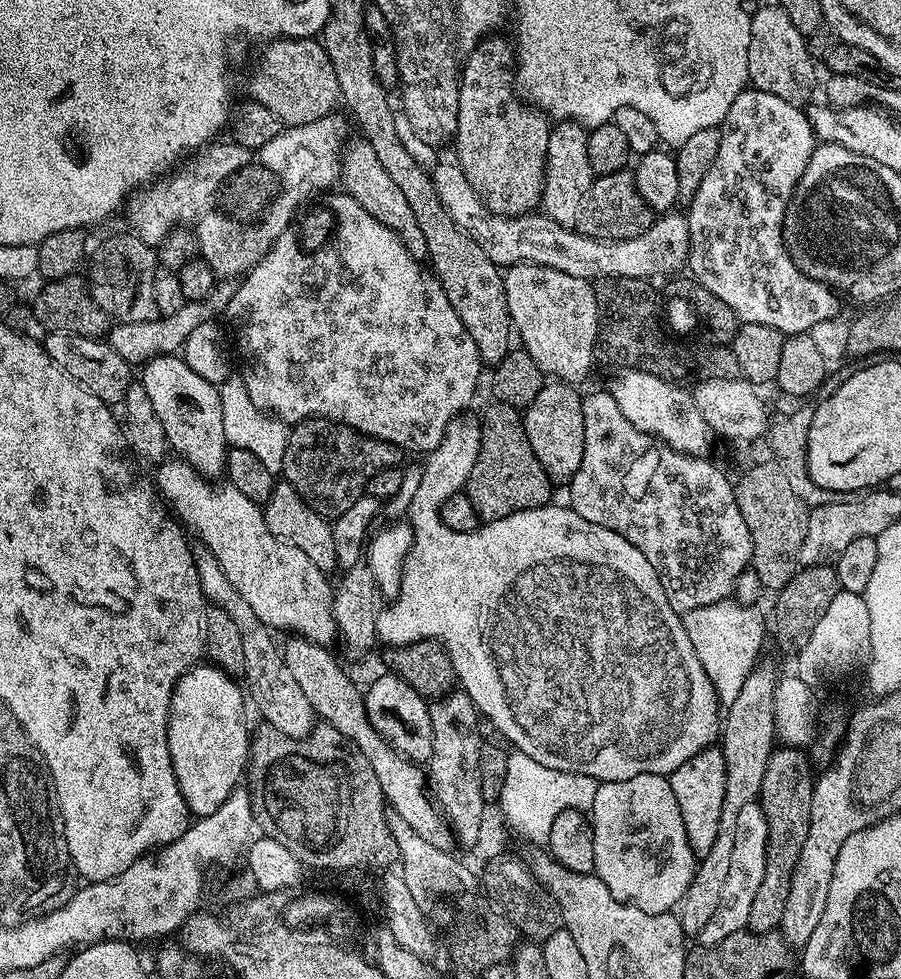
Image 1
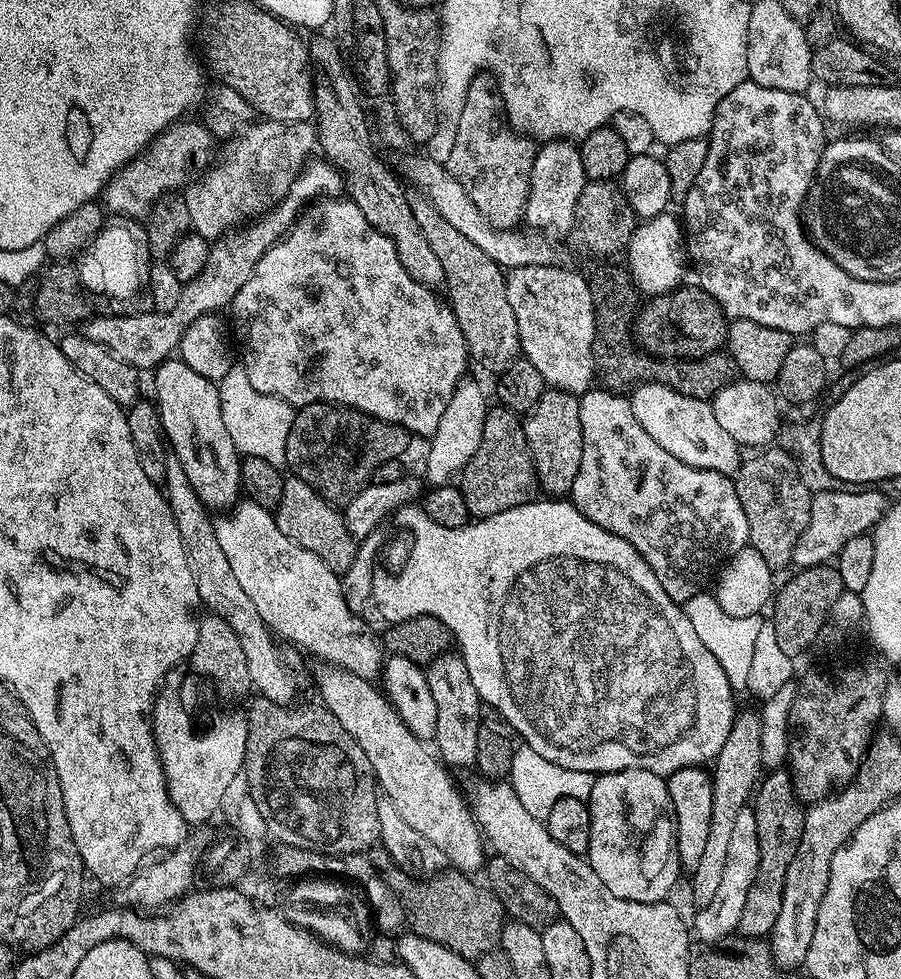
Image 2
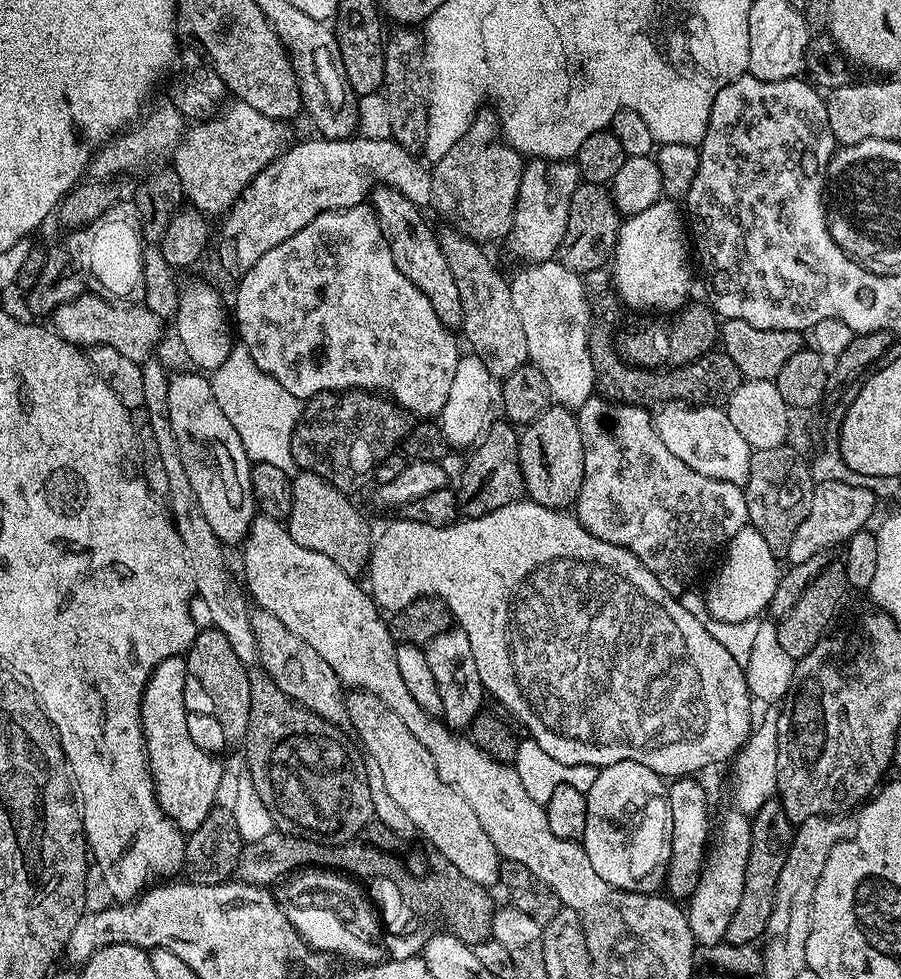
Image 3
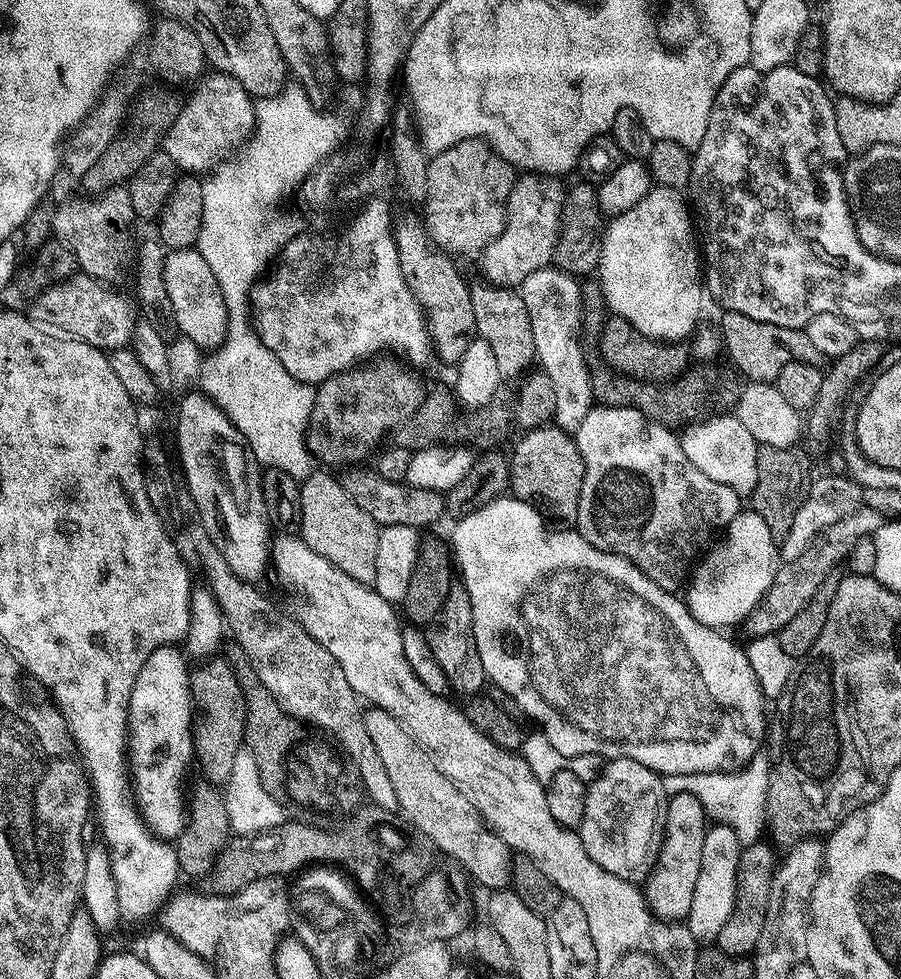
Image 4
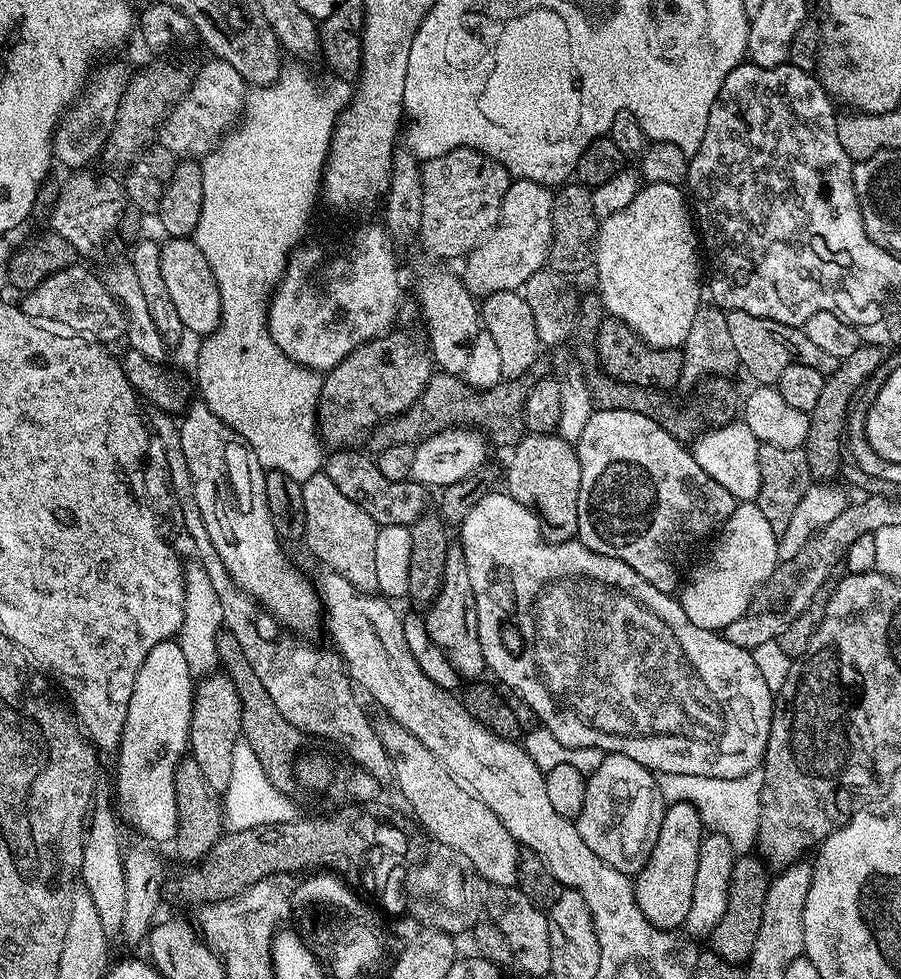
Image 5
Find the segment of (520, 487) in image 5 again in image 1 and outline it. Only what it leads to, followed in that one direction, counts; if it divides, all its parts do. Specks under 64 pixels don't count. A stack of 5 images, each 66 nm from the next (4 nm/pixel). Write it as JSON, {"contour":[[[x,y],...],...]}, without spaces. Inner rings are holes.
{"contour":[[[553,379],[551,382],[545,382],[542,390],[538,390],[538,398],[530,402],[530,406],[523,409],[524,429],[526,438],[530,438],[530,446],[542,462],[542,470],[552,480],[553,485],[567,485],[574,478],[578,466],[582,466],[582,450],[584,449],[584,423],[582,422],[582,406],[584,401],[581,393],[576,393],[577,389],[571,384],[565,384],[564,381]]]}

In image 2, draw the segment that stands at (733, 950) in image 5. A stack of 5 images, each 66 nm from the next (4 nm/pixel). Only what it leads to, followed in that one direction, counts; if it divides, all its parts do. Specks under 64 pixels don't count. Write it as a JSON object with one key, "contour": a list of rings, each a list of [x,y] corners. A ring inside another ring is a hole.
{"contour":[[[784,766],[771,769],[759,781],[750,807],[754,822],[758,822],[758,872],[754,874],[754,882],[746,894],[736,932],[759,940],[771,937],[774,922],[778,922],[778,913],[782,910],[782,886],[786,886],[786,870],[790,870],[798,842],[802,842],[806,808],[796,796],[791,771]]]}

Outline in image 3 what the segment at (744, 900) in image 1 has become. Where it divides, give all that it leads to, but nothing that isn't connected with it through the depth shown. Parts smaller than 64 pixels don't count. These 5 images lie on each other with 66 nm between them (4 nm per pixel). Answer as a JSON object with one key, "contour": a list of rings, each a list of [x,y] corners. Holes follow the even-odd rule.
{"contour":[[[737,810],[730,812],[720,824],[720,833],[717,836],[715,833],[710,863],[700,875],[698,886],[686,904],[690,930],[697,945],[700,946],[718,944],[724,940],[726,926],[730,926],[730,918],[734,918],[734,910],[738,910],[738,901],[742,898],[742,882],[746,882],[746,862],[750,862],[752,821],[746,813]]]}

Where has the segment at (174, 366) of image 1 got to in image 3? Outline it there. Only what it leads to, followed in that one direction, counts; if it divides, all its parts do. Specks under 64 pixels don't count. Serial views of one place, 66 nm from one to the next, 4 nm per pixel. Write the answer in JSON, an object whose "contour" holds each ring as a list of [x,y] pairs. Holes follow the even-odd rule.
{"contour":[[[189,371],[169,379],[171,429],[178,442],[186,475],[190,478],[191,489],[198,498],[206,521],[225,545],[239,545],[258,515],[250,486],[253,461],[248,459],[242,438],[238,438],[238,430],[230,426],[226,414],[222,414],[218,407],[211,379],[199,371]]]}

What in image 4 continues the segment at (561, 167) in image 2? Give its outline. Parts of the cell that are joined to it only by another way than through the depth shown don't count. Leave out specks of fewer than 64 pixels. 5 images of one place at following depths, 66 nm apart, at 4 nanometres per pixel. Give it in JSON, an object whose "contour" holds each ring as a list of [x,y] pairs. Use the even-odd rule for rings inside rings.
{"contour":[[[540,172],[517,175],[508,199],[508,220],[502,234],[479,253],[483,279],[501,286],[519,286],[534,270],[553,263],[560,237],[560,216],[564,212],[565,181],[559,176],[543,176]]]}

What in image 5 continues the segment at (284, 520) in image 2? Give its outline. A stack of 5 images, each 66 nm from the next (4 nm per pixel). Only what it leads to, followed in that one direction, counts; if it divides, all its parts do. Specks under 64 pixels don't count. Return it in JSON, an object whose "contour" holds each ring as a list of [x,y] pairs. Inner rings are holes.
{"contour":[[[323,471],[314,473],[302,483],[302,498],[306,502],[306,530],[303,543],[308,543],[308,548],[321,560],[329,572],[337,572],[350,586],[360,592],[375,593],[378,589],[378,569],[374,567],[374,542],[378,542],[380,528]]]}

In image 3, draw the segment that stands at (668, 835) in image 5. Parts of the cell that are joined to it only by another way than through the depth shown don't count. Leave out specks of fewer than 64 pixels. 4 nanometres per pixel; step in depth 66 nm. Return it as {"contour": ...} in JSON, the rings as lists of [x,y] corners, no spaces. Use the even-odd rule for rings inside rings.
{"contour":[[[682,776],[668,784],[672,831],[668,845],[668,873],[664,879],[664,888],[667,895],[677,902],[687,901],[694,894],[700,875],[706,870],[706,853],[710,848],[708,792],[696,780],[699,779]]]}

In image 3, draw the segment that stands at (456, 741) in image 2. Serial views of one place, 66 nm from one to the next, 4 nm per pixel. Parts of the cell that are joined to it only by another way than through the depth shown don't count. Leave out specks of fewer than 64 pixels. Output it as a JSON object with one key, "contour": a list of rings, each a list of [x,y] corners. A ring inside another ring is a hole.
{"contour":[[[449,626],[445,632],[438,634],[438,638],[427,644],[424,657],[430,666],[430,674],[434,674],[438,698],[442,698],[440,712],[444,723],[453,730],[471,729],[474,718],[485,707],[486,693],[482,686],[482,678],[478,678],[478,665],[474,662],[470,638],[466,638],[460,627]]]}

